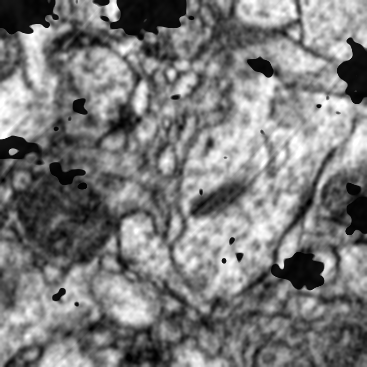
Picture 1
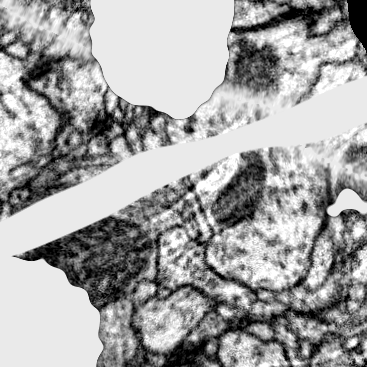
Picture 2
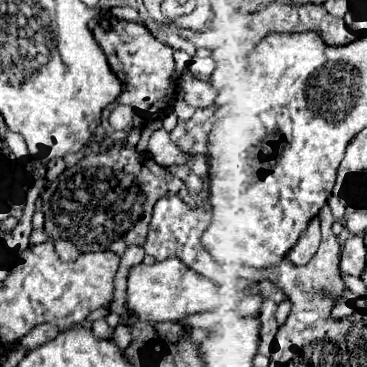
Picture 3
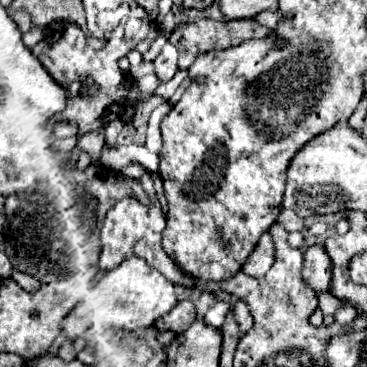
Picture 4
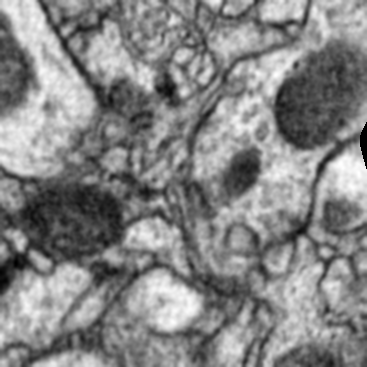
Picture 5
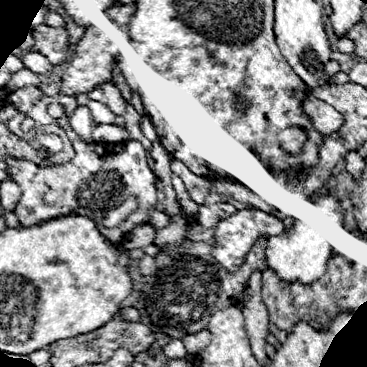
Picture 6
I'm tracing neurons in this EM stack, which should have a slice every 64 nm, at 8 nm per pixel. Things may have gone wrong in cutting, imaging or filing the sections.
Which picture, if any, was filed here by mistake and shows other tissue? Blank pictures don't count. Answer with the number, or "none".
none

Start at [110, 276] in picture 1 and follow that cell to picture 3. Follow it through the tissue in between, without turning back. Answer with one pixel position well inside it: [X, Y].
[167, 291]

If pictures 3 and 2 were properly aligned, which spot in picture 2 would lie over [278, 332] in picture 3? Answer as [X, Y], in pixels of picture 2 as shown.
[309, 360]

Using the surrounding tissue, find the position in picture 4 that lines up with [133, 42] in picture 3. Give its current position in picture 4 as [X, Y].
[70, 54]

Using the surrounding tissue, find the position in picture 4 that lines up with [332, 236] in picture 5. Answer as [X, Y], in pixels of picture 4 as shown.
[302, 223]

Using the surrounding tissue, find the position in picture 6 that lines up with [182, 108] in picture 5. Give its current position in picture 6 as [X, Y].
[133, 145]

